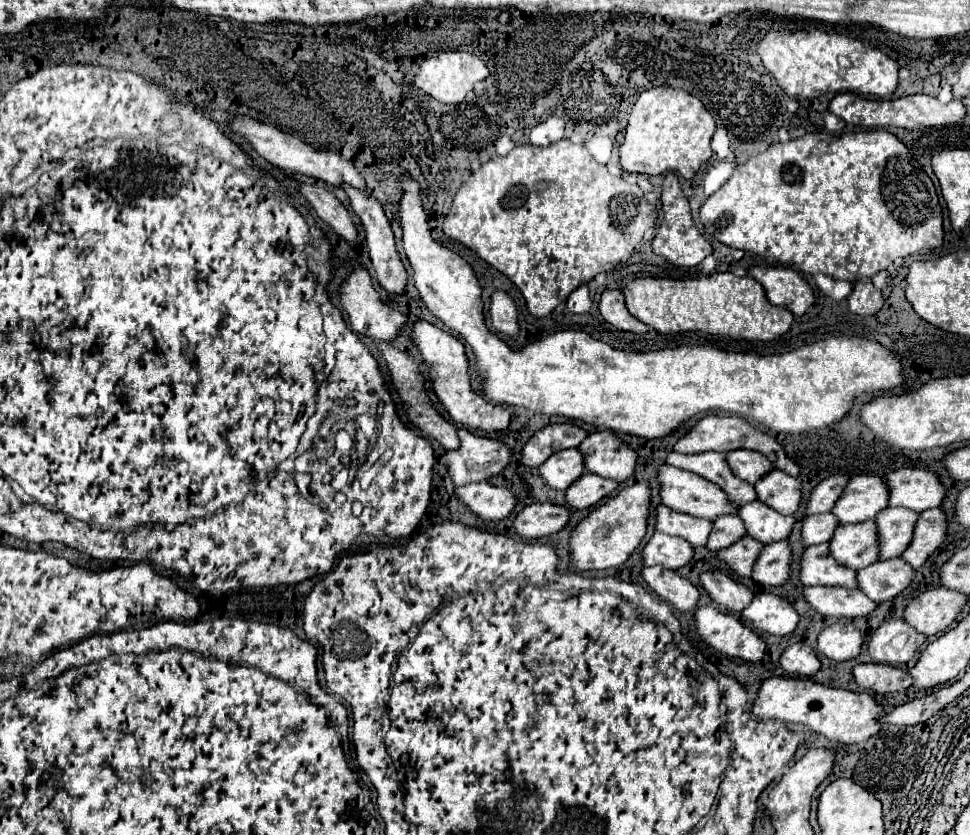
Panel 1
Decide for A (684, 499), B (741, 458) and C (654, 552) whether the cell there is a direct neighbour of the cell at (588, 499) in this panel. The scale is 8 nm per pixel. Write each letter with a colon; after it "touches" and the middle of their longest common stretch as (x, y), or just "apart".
A: apart
B: apart
C: apart

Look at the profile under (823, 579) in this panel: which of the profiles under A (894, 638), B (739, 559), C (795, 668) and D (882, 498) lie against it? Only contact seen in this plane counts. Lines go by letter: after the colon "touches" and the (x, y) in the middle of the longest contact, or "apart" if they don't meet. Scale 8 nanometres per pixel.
A: apart
B: apart
C: apart
D: apart

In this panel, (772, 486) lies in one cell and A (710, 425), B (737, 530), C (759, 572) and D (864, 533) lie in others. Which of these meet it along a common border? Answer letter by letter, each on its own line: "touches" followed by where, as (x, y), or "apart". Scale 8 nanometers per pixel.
A: touches (786, 473)
B: apart
C: apart
D: apart

